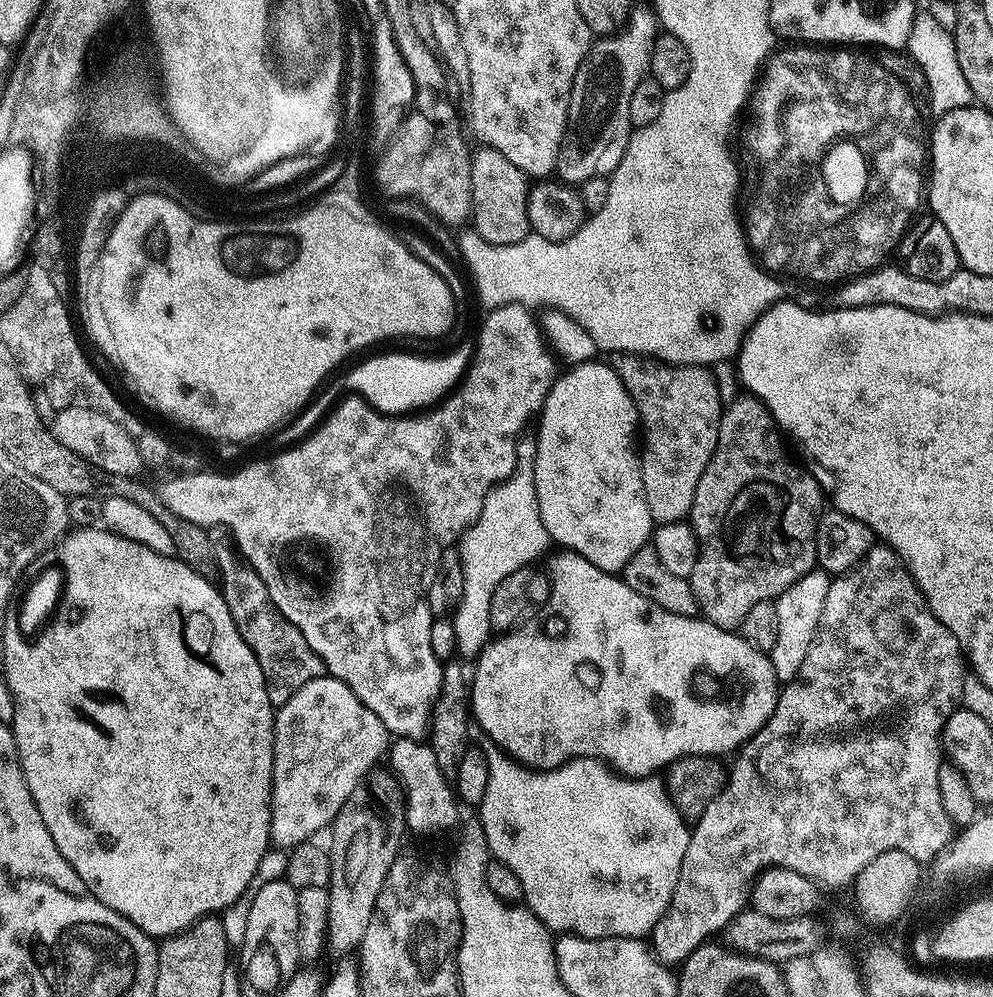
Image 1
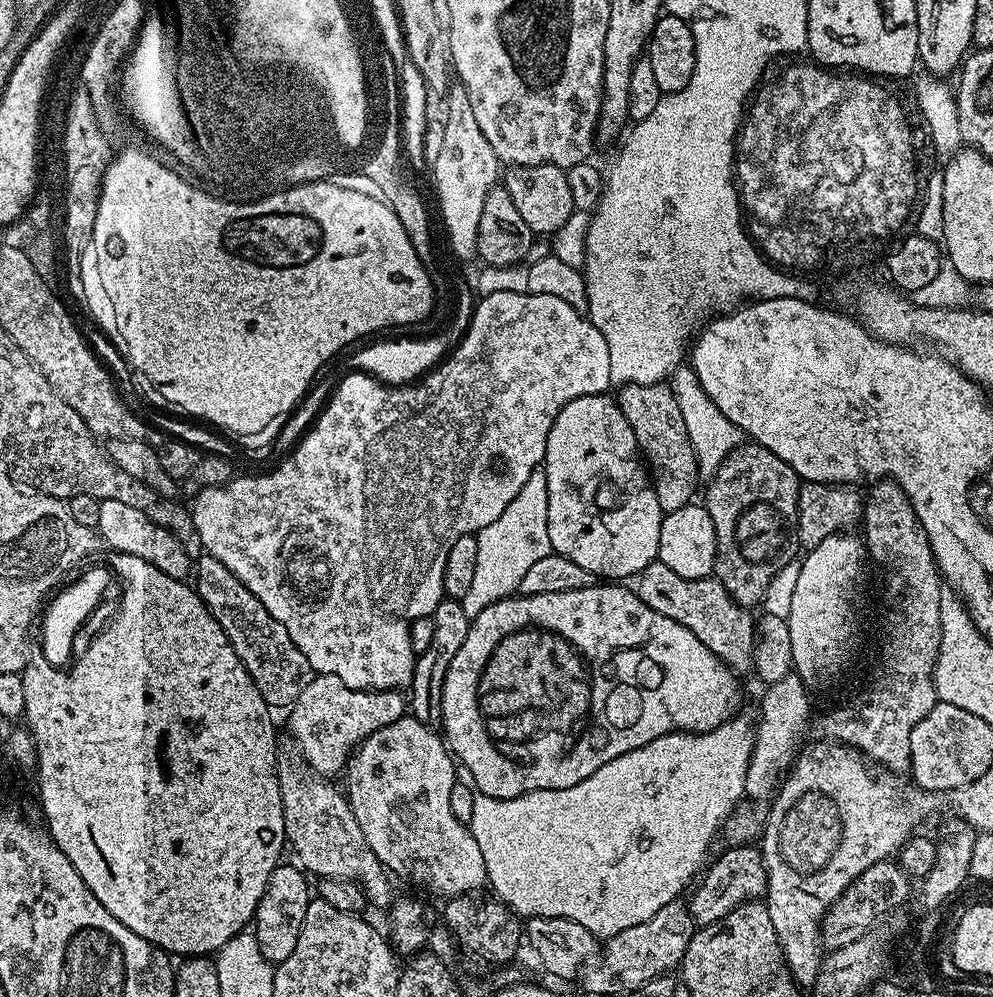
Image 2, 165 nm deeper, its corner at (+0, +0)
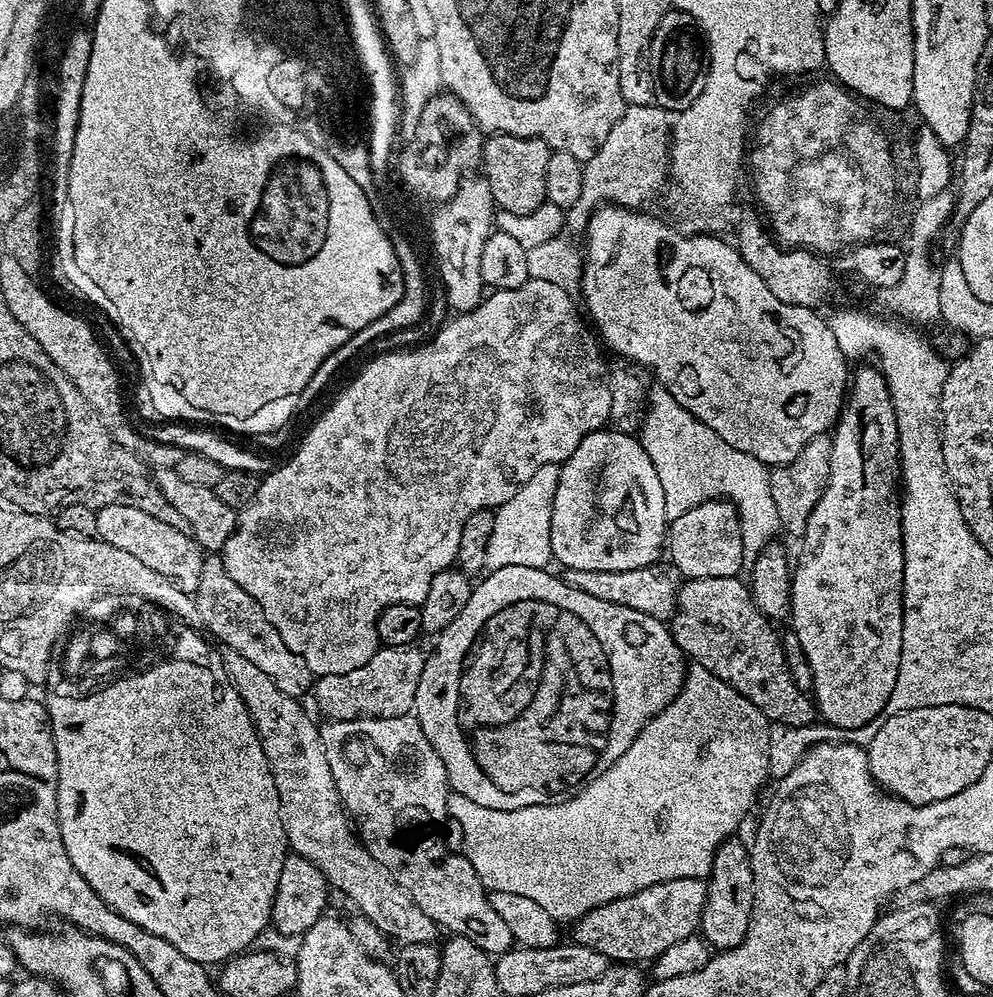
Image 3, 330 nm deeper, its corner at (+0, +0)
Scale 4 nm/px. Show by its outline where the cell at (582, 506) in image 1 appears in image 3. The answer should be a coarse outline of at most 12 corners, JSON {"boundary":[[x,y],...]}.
{"boundary":[[633,433],[586,434],[560,465],[557,565],[661,559],[658,470]]}

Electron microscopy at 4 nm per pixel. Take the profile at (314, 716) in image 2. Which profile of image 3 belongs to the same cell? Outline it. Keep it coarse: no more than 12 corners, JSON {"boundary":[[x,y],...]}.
{"boundary":[[377,648],[358,670],[321,676],[328,720],[407,716],[426,659]]}

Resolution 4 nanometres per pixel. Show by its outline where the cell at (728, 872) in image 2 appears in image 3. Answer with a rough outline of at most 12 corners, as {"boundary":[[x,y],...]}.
{"boundary":[[703,879],[606,902],[571,939],[612,962],[652,962],[697,935]]}

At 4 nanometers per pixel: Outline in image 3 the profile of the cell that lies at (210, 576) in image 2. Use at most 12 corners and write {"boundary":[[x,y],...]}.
{"boundary":[[205,555],[196,616],[282,694],[313,687],[306,658]]}

